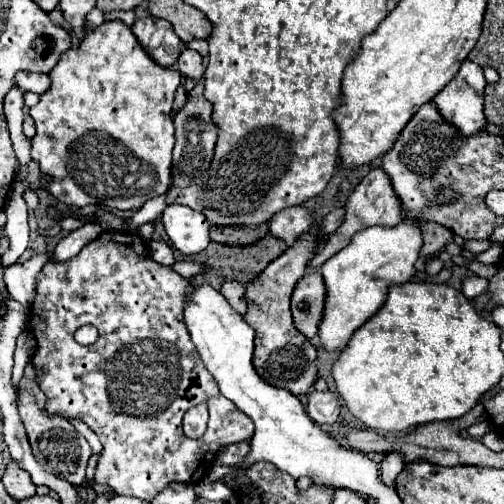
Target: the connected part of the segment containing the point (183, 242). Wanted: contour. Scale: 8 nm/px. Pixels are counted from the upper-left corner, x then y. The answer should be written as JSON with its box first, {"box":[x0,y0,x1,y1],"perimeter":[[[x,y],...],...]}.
{"box":[162,206,210,256],"perimeter":[[[166,206],[162,212],[162,224],[172,240],[172,246],[184,256],[198,254],[210,244],[210,224],[200,212],[188,206]]]}

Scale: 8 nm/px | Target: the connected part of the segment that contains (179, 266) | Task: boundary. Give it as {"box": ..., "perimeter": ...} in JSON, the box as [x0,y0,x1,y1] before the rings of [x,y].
{"box":[172,260,200,280],"perimeter":[[[180,260],[180,262],[176,262],[172,266],[172,270],[190,280],[192,276],[196,276],[200,272],[200,264],[198,262],[190,262],[190,260]]]}

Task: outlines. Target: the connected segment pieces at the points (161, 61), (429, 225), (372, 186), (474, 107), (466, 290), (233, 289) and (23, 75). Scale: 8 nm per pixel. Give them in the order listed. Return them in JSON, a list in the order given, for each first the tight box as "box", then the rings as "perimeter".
[{"box":[132,16,182,66],"perimeter":[[[152,16],[136,20],[132,26],[132,34],[158,66],[172,66],[180,56],[182,42],[180,38],[176,38],[172,26],[164,20],[156,20]]]},{"box":[416,222,452,270],"perimeter":[[[420,222],[422,234],[424,234],[424,246],[420,250],[420,258],[416,262],[416,270],[424,270],[424,262],[426,258],[434,256],[438,250],[442,250],[450,240],[452,240],[452,232],[440,224],[434,222]]]},{"box":[310,168,402,272],"perimeter":[[[372,168],[364,180],[356,186],[356,190],[350,194],[348,202],[344,204],[344,210],[346,210],[346,216],[344,216],[344,222],[340,224],[340,228],[332,234],[332,238],[328,238],[328,244],[324,244],[320,248],[320,252],[310,260],[310,272],[316,272],[320,270],[320,266],[330,258],[334,256],[336,252],[340,252],[352,238],[352,234],[356,234],[358,230],[362,228],[368,228],[368,226],[392,226],[392,224],[398,224],[402,218],[402,202],[398,198],[398,194],[394,192],[392,188],[392,182],[390,182],[390,176],[380,168]]]},{"box":[434,60,486,136],"perimeter":[[[464,60],[458,74],[454,76],[454,80],[444,88],[440,90],[436,96],[434,96],[434,106],[436,110],[440,112],[440,116],[452,124],[462,136],[472,136],[472,134],[478,134],[478,132],[484,132],[486,130],[486,116],[484,116],[484,88],[486,88],[486,80],[484,80],[484,74],[482,74],[482,68],[476,66],[472,60]]]},{"box":[462,276,488,300],"perimeter":[[[468,276],[468,278],[462,280],[462,294],[464,294],[468,300],[472,300],[472,298],[476,298],[476,296],[482,294],[482,286],[484,286],[484,284],[488,284],[486,278]]]},{"box":[220,282,246,316],"perimeter":[[[224,282],[220,292],[238,314],[242,314],[242,316],[246,314],[246,296],[244,296],[246,286],[244,284],[240,284],[240,282]]]},{"box":[16,72,50,94],"perimeter":[[[20,72],[16,74],[16,84],[26,92],[44,94],[50,88],[50,76],[48,74],[32,74],[32,72]]]}]

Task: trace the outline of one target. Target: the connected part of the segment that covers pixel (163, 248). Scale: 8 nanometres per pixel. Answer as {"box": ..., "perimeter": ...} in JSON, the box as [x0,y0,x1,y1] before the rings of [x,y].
{"box":[148,240,174,268],"perimeter":[[[152,240],[152,242],[148,242],[148,250],[150,250],[150,256],[152,256],[158,264],[162,264],[162,266],[166,266],[166,268],[170,268],[170,266],[174,264],[172,248],[170,248],[166,242],[156,242],[156,240]]]}

